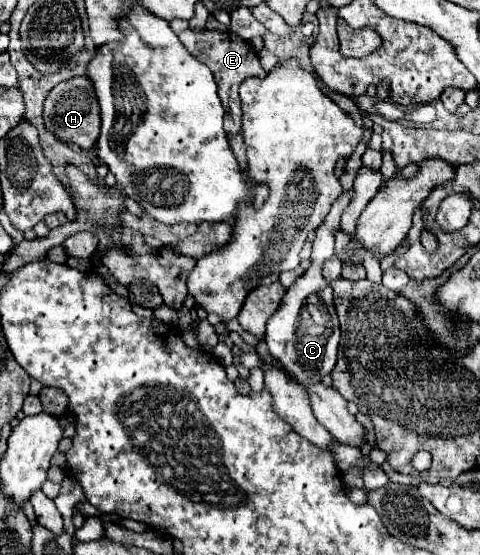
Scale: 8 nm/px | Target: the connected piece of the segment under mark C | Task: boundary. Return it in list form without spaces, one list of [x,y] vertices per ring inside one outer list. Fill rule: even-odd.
[[[354,189],[346,191],[346,197],[338,197],[332,205],[330,213],[322,221],[322,225],[316,229],[316,241],[310,257],[310,267],[302,277],[298,277],[288,289],[286,295],[280,301],[280,307],[276,309],[274,317],[268,319],[266,325],[266,345],[274,359],[278,359],[300,383],[312,385],[322,381],[324,375],[332,371],[336,365],[336,351],[340,341],[340,327],[338,327],[338,315],[334,307],[334,289],[330,281],[322,277],[322,265],[326,259],[334,255],[334,235],[340,231],[340,217],[344,209],[348,207],[350,199],[354,195]]]

